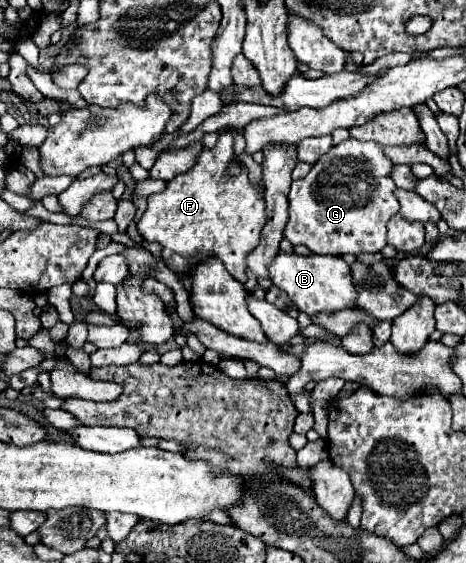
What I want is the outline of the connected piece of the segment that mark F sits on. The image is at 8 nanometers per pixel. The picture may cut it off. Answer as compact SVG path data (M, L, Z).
M223 131L213 149L203 147L195 165L167 181L161 193L147 197L147 209L141 215L137 229L147 241L159 241L163 245L163 261L173 253L195 259L217 257L225 263L225 269L237 281L245 283L245 257L259 243L259 233L267 219L263 191L247 177L247 167L241 167L239 175L229 173L229 163L235 161L233 135Z

